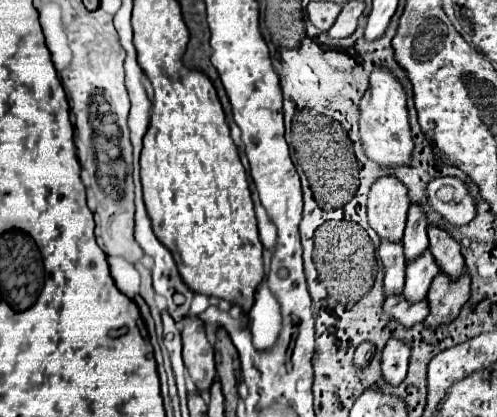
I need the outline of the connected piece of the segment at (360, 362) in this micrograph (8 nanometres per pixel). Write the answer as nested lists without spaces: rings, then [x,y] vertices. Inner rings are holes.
[[[371,342],[359,344],[357,350],[355,350],[355,366],[357,366],[357,368],[365,368],[365,366],[371,362],[373,356],[375,356],[375,348],[373,348]]]

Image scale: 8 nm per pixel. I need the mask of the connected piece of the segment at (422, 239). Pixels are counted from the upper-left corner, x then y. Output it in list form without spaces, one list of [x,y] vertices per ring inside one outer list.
[[[411,204],[411,208],[409,208],[409,218],[407,218],[407,228],[405,228],[405,236],[403,236],[403,246],[405,246],[407,262],[415,260],[419,254],[423,254],[429,248],[427,216],[421,210],[419,204]]]

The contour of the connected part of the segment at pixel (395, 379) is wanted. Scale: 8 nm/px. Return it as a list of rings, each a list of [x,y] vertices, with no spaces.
[[[389,338],[387,346],[383,348],[383,376],[389,384],[397,386],[403,382],[405,374],[407,374],[407,364],[409,364],[409,354],[411,348],[407,342],[399,340],[399,338]]]

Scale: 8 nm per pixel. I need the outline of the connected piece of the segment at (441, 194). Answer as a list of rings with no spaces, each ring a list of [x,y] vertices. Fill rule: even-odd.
[[[437,178],[427,186],[431,206],[451,224],[469,224],[477,214],[477,204],[469,194],[465,182],[459,178]]]

